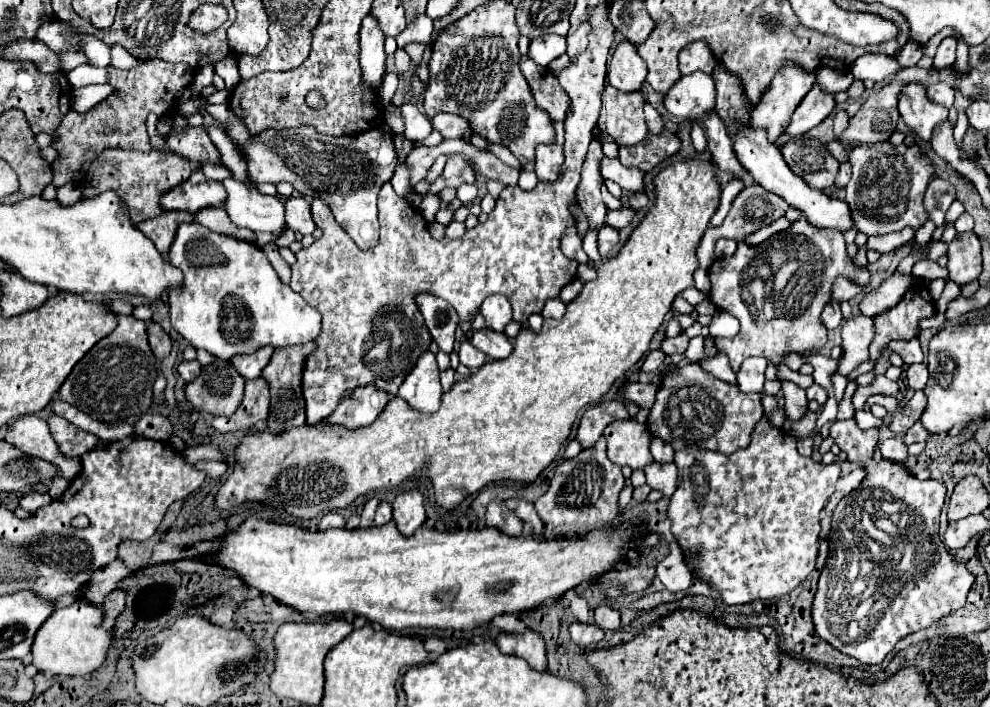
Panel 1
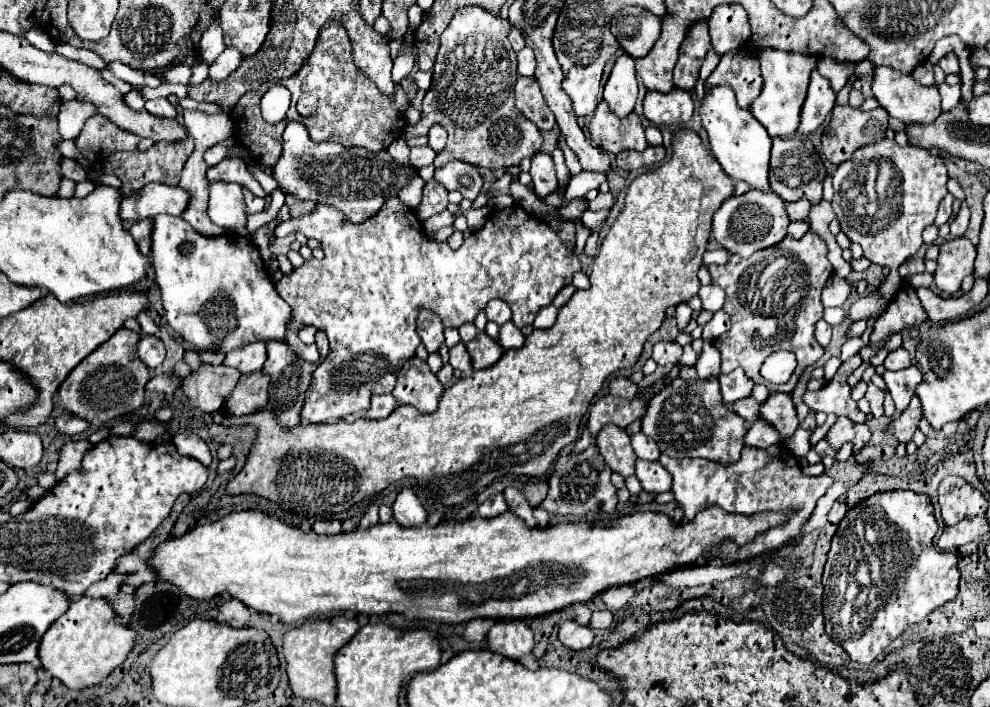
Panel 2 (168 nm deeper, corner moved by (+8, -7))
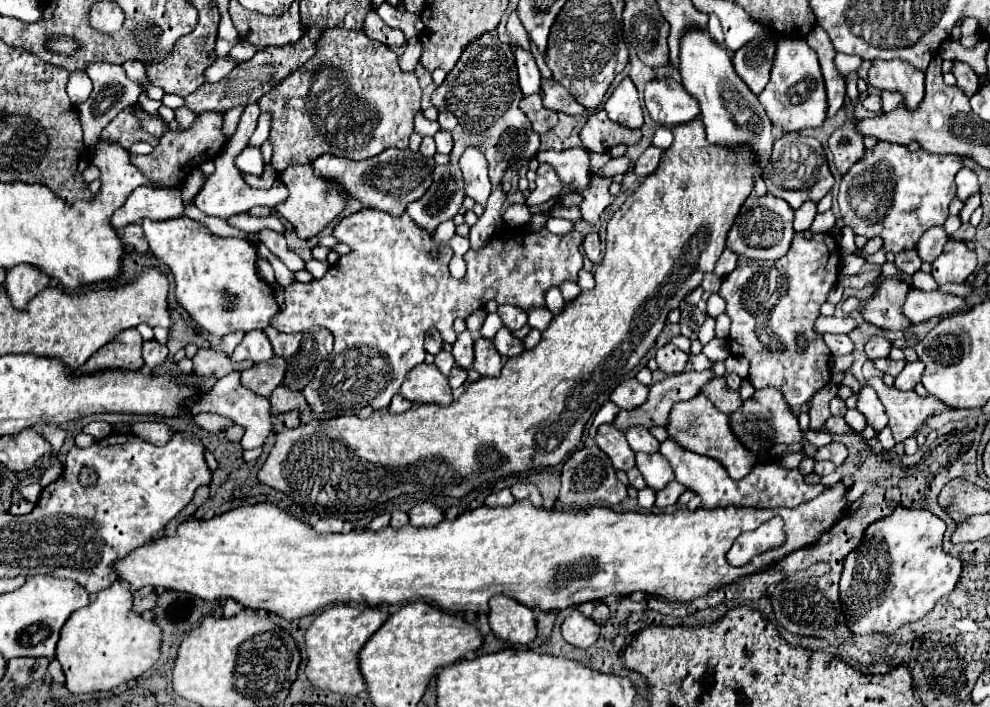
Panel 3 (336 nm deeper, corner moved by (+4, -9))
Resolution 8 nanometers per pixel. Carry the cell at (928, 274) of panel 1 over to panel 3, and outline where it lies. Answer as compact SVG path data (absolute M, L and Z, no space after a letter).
M901 251L901 253L897 253L895 255L895 265L897 265L897 269L901 269L901 271L905 271L907 275L913 275L913 273L917 273L919 269L921 269L921 257L917 255L917 251Z

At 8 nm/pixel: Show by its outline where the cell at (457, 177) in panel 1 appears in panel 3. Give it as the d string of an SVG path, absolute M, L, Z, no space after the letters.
M467 149L459 159L459 167L463 171L465 195L485 207L487 197L491 193L491 181L487 177L485 157L477 149Z

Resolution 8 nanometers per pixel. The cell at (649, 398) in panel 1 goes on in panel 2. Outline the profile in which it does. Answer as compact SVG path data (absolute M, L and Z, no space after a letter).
M615 377L615 379L611 379L611 383L609 383L609 391L611 391L611 395L615 395L615 397L631 399L631 397L635 397L635 395L639 393L639 387L637 387L631 379L627 379L627 377Z

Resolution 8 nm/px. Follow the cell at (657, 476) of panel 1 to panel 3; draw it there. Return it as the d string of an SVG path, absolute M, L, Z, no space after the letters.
M637 453L637 469L641 471L643 479L647 481L647 487L651 487L653 491L661 491L667 487L667 483L671 483L675 479L671 465L667 463L667 459L661 453Z

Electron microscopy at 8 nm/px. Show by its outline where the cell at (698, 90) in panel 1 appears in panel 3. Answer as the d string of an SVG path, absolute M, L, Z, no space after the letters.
M675 79L649 81L643 99L651 119L663 127L675 127L699 117L699 103Z

